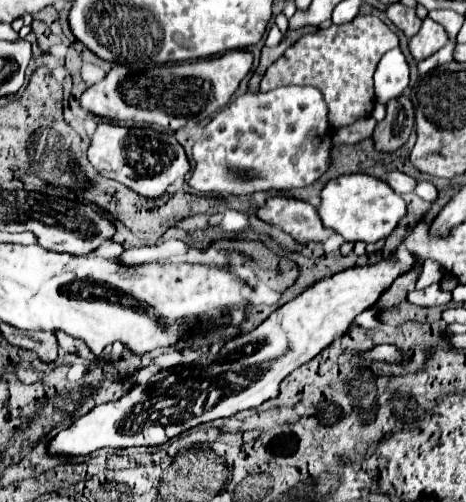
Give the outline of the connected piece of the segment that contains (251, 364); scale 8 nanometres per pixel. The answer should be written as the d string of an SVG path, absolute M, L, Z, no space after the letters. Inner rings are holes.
M399 247L395 255L399 259L397 265L393 265L391 259L385 259L375 265L351 267L317 281L299 297L273 311L269 319L251 333L227 341L217 351L203 353L201 357L205 357L205 361L199 357L195 363L185 367L153 371L121 399L97 405L71 427L55 435L47 445L47 455L75 457L89 455L101 447L123 449L133 445L163 445L191 427L231 417L243 409L259 407L263 401L277 397L279 383L285 375L329 347L333 337L345 333L353 319L361 311L369 309L389 283L413 267L415 257L405 247ZM213 357L219 361L213 361Z

